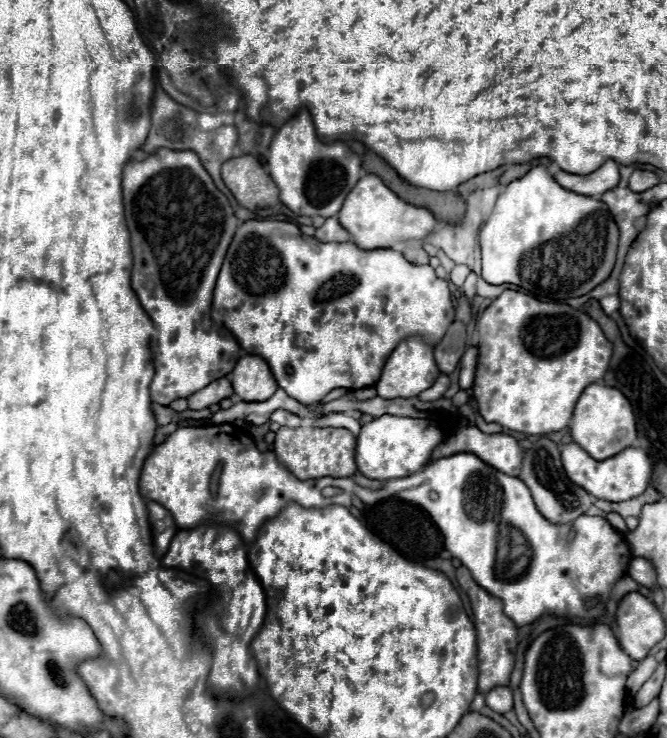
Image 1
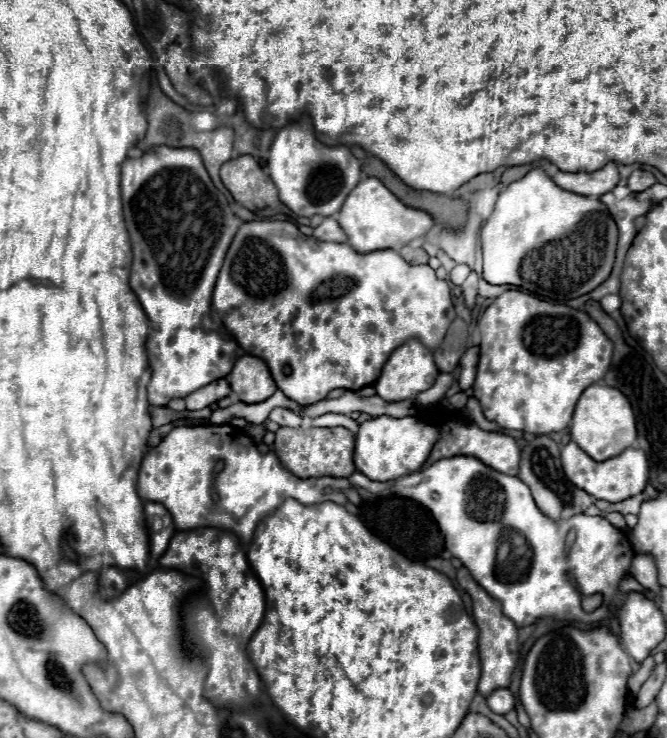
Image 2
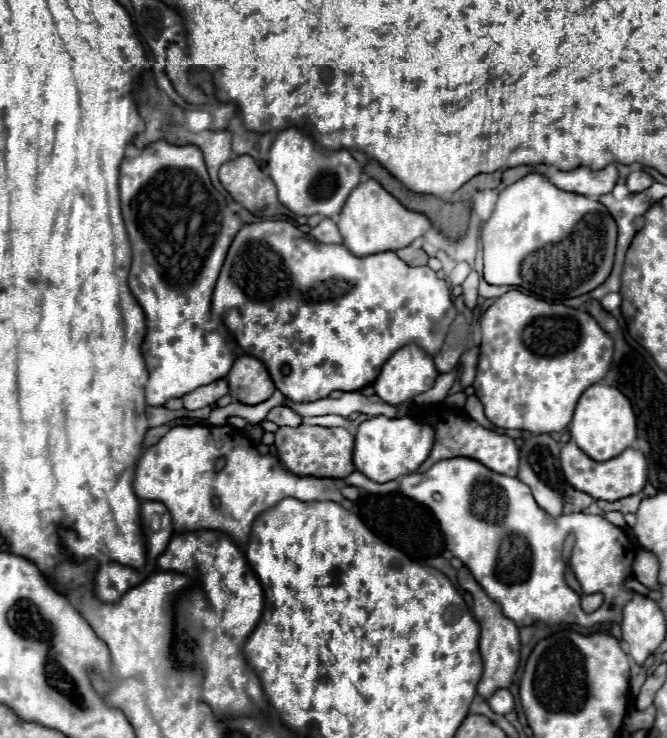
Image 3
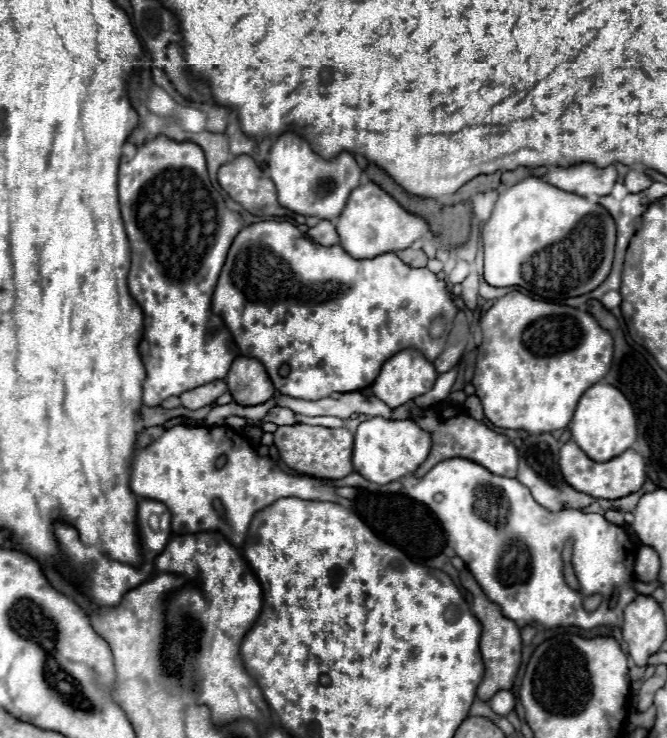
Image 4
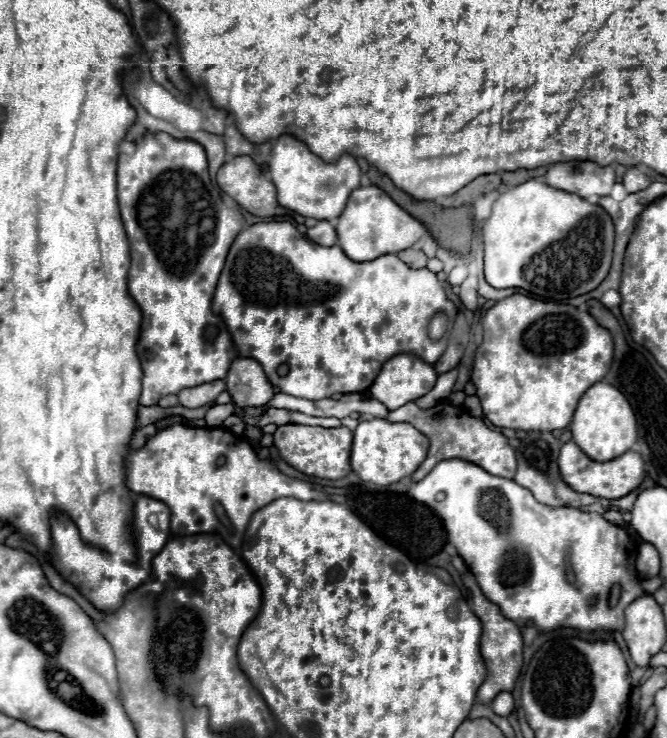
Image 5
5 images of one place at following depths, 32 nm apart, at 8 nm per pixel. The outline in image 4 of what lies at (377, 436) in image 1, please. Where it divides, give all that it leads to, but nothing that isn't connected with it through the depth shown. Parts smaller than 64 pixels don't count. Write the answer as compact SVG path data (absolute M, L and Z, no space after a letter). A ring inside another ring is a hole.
M378 416L362 422L356 428L352 466L354 466L354 472L360 474L364 480L384 486L414 474L418 464L426 460L428 452L430 452L428 432L422 432L416 424L410 424L410 420L388 420Z

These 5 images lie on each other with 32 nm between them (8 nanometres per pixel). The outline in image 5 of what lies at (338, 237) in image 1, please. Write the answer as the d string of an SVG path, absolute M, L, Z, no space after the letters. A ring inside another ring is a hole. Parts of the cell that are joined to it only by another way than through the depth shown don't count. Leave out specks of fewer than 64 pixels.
M322 220L314 228L308 228L306 236L320 246L334 246L336 244L336 230L328 220Z

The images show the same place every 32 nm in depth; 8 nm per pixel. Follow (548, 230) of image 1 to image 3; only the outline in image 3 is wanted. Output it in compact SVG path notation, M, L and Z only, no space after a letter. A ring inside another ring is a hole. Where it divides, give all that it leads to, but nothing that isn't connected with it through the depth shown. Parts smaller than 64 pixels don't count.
M528 174L500 192L492 216L482 226L482 244L484 280L488 284L522 286L546 300L562 302L592 292L610 276L616 248L616 224L600 202L586 196L574 196L574 192L562 192L542 174Z

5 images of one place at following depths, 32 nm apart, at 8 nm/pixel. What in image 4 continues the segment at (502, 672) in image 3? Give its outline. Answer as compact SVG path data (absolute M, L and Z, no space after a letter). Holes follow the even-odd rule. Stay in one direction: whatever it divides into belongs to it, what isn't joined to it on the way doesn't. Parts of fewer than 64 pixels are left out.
M462 570L460 572L460 582L466 590L472 592L474 596L474 602L472 602L472 612L474 616L480 620L482 624L482 638L480 638L480 652L482 652L482 658L484 658L484 666L486 666L486 672L484 672L484 680L480 682L478 686L478 698L482 702L488 702L496 692L500 690L510 690L512 684L514 684L514 678L516 678L516 672L520 668L520 662L522 662L522 640L520 640L520 630L518 626L512 622L512 620L506 620L498 608L498 604L490 602L486 598L486 594L482 592L482 588L478 588L474 576L468 572L468 570Z

